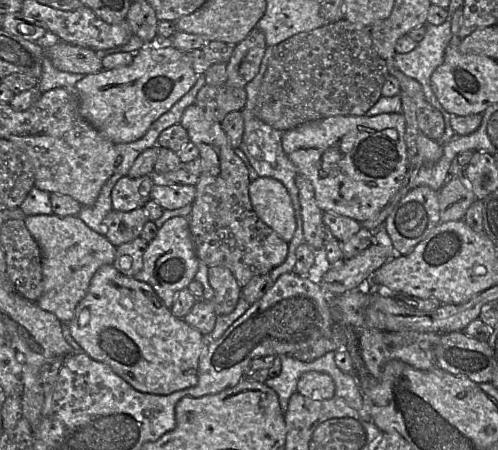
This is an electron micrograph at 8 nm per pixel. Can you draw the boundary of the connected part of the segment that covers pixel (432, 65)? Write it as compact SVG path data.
M451 17L441 25L427 25L424 38L409 53L394 56L395 66L407 77L418 81L426 100L440 112L445 110L431 86L431 75L444 61L445 50L452 38Z

